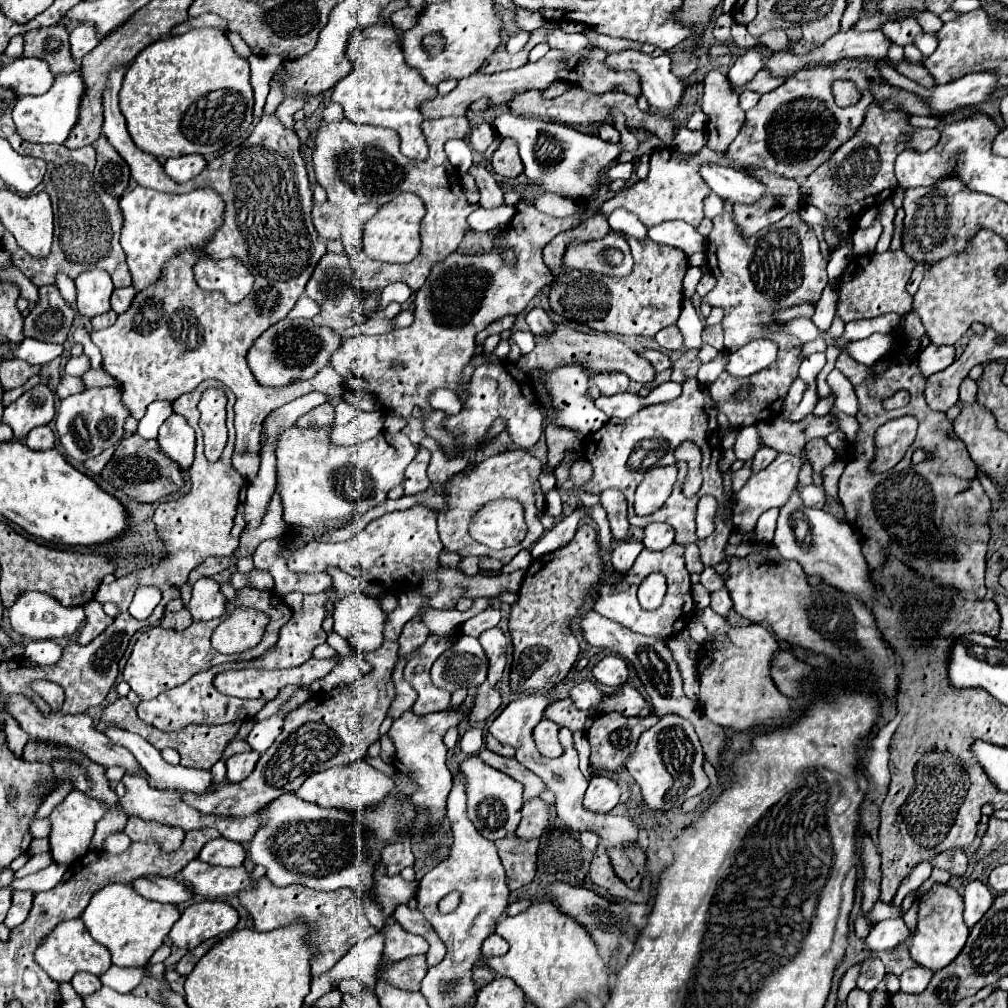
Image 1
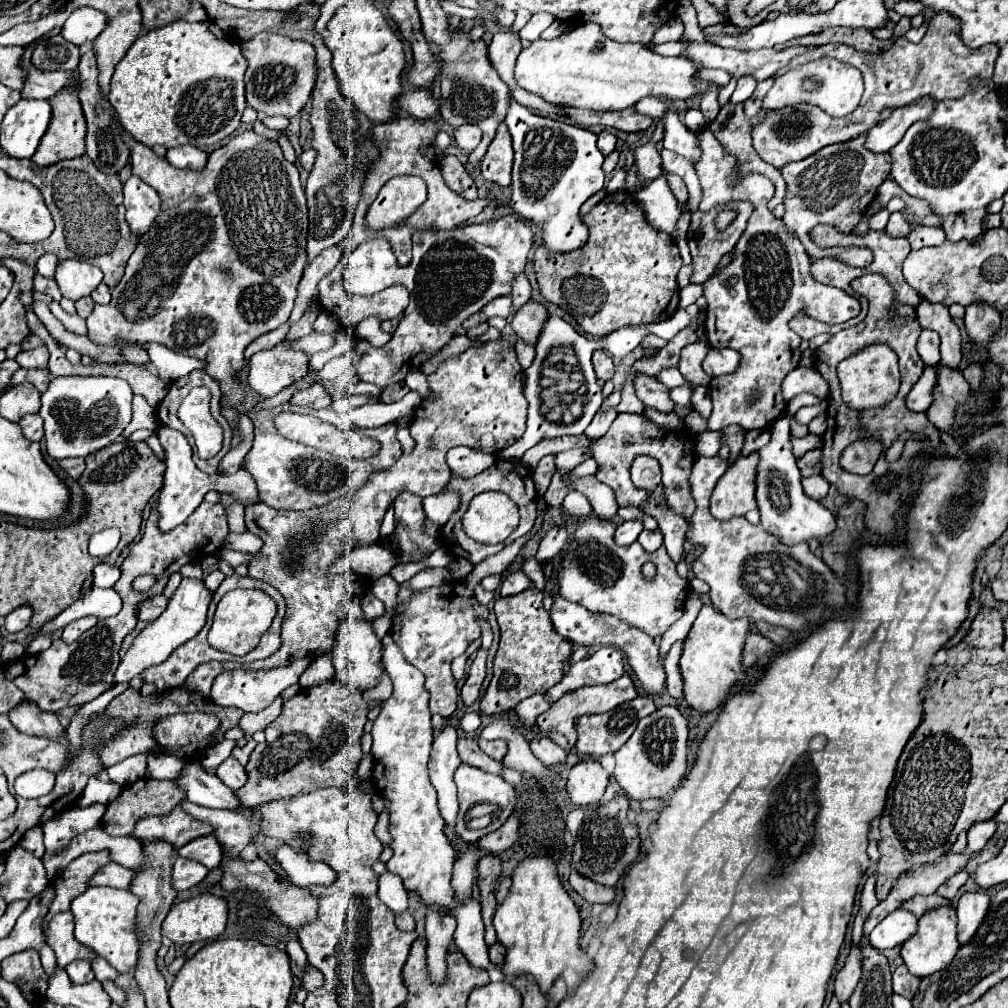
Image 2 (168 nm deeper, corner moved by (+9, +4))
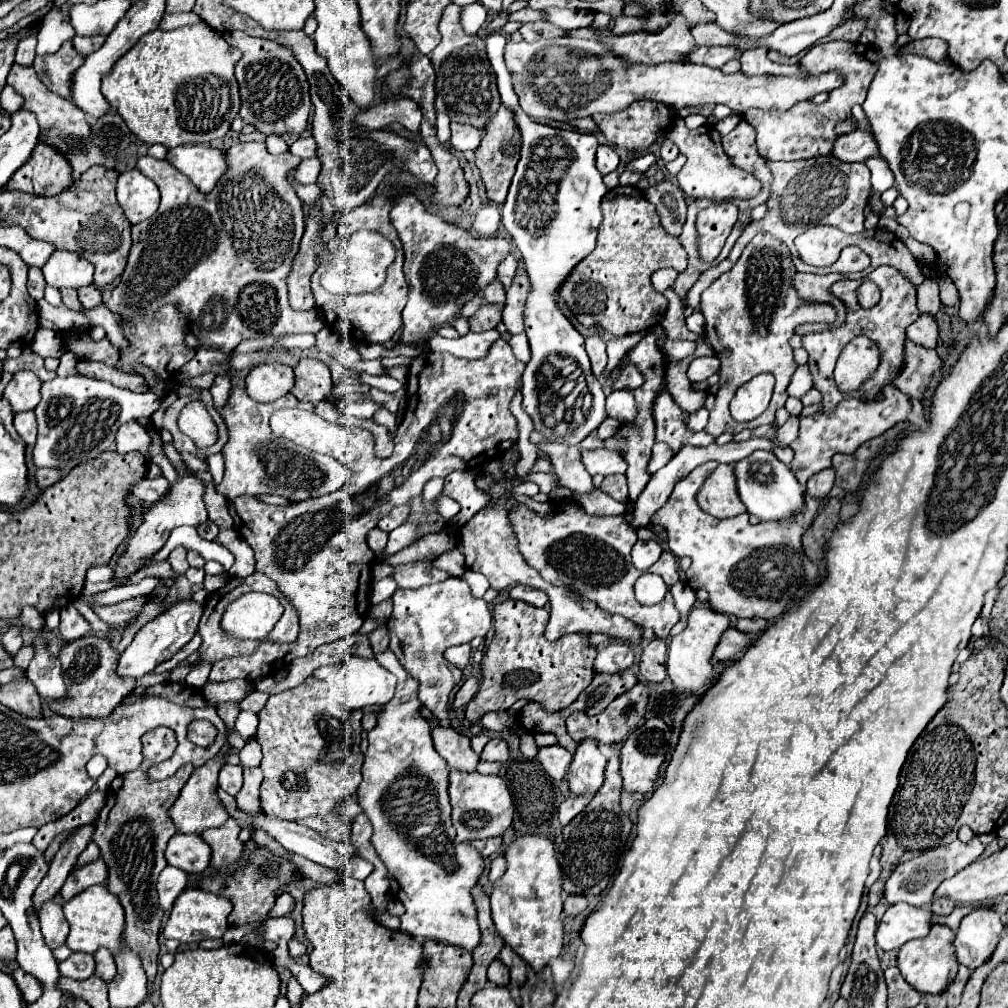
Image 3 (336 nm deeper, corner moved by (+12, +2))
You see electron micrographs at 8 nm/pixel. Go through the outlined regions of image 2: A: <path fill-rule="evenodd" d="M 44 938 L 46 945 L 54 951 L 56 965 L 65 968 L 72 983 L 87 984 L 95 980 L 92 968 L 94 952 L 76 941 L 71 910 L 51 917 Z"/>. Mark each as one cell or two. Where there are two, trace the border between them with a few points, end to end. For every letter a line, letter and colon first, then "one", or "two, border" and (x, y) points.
A: two, border (92, 961), (82, 958), (73, 960), (64, 967)

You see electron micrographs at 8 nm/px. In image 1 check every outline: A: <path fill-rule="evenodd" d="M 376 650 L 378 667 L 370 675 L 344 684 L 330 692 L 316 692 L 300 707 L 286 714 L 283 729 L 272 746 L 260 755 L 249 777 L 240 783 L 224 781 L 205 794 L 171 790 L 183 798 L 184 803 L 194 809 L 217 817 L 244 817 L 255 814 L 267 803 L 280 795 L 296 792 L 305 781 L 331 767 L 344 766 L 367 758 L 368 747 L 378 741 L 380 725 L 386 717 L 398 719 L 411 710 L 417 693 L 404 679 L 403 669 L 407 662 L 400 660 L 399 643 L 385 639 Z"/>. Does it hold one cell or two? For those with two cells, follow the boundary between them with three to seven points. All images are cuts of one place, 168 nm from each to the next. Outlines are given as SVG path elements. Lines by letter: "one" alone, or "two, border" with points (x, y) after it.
A: two, border (400, 660), (391, 672), (394, 696), (387, 707), (387, 715)

